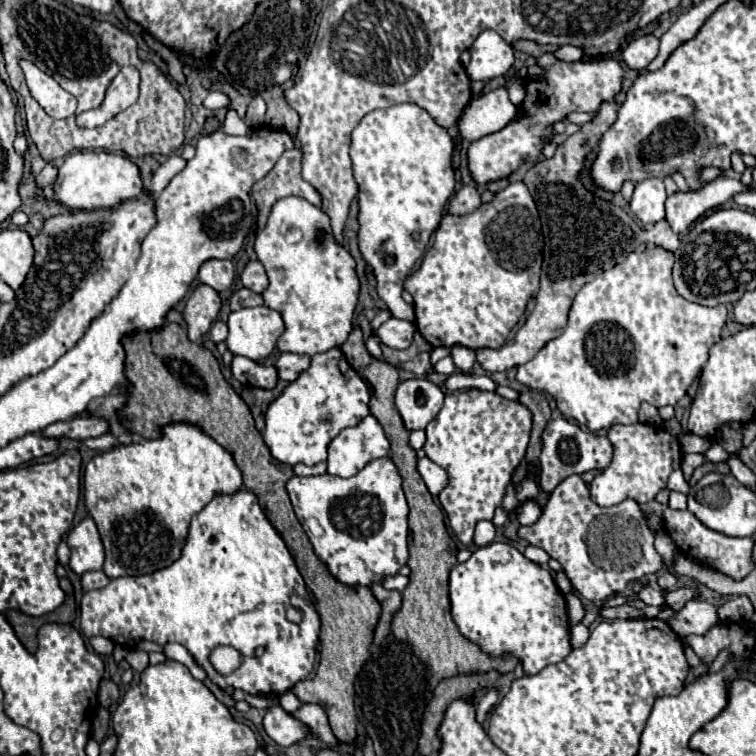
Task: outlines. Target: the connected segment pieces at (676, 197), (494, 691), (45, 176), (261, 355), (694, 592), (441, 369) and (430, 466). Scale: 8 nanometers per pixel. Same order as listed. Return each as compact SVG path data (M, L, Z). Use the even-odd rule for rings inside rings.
M720 175L696 191L676 191L666 199L666 221L674 233L684 233L708 209L714 209L748 189L750 187L742 185L738 179Z
M498 687L488 689L488 691L480 697L480 701L478 701L478 709L476 709L476 719L478 719L480 723L484 723L488 711L494 707L496 701L498 701Z
M48 163L48 165L36 175L36 183L38 183L40 187L44 187L44 185L52 183L52 181L56 179L56 175L58 175L58 167L54 167L52 163Z
M248 307L230 313L228 317L228 339L226 345L234 355L248 357L252 361L260 361L272 355L278 337L284 333L284 321L282 315L270 307Z
M680 587L680 589L672 591L672 593L666 593L668 605L672 605L676 611L680 611L694 597L698 597L698 587Z
M446 355L446 357L442 357L436 365L434 365L434 369L438 371L438 373L444 373L444 375L452 375L454 371L456 371L456 365L454 365L454 361L452 361L452 355Z
M428 457L418 461L418 473L422 475L428 491L432 493L432 497L438 497L440 491L446 487L448 483L448 473L446 469L442 469L440 465L436 465L434 461L430 461Z

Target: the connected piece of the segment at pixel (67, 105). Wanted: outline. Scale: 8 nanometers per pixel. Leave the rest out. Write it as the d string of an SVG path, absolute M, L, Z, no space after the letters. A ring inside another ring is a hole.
M20 61L22 71L28 81L32 97L42 105L42 109L54 119L66 119L76 111L76 97L64 91L50 75L40 71L28 61Z

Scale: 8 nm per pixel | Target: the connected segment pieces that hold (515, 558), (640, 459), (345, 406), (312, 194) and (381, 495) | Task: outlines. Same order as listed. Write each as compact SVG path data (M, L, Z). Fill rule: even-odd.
M490 543L486 547L478 547L468 561L454 565L450 571L450 609L454 623L466 639L478 643L492 657L514 653L520 657L528 675L538 673L550 663L562 661L572 651L566 601L560 595L552 575L508 543Z
M646 423L614 425L608 431L608 439L614 445L612 463L604 469L604 473L594 477L594 481L590 483L590 499L600 507L618 505L628 497L638 503L652 501L656 493L666 487L670 473L680 467L680 443L676 437L672 437L668 431L660 427Z
M334 347L328 349L324 353L312 355L310 359L310 367L298 373L298 379L292 381L278 399L274 399L266 411L266 427L264 427L264 443L268 445L272 457L280 463L288 463L288 465L296 465L296 463L304 463L304 465L316 465L320 461L326 461L326 447L328 443L346 427L356 427L362 419L366 419L370 415L370 387L368 383L350 367L350 363L346 361L344 353Z
M290 149L274 165L274 169L252 187L252 195L258 207L258 229L264 227L268 211L282 197L298 195L316 207L322 205L318 191L302 179L300 171L302 171L302 153L298 149Z
M390 457L370 461L350 479L328 473L318 477L292 477L286 489L316 555L340 583L372 585L382 581L384 575L396 575L406 565L408 505L402 493L402 479Z

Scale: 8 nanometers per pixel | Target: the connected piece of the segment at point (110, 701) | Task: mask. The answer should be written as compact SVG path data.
M102 679L100 681L100 691L98 691L98 699L102 707L110 707L116 705L120 701L120 691L118 685L112 679Z

